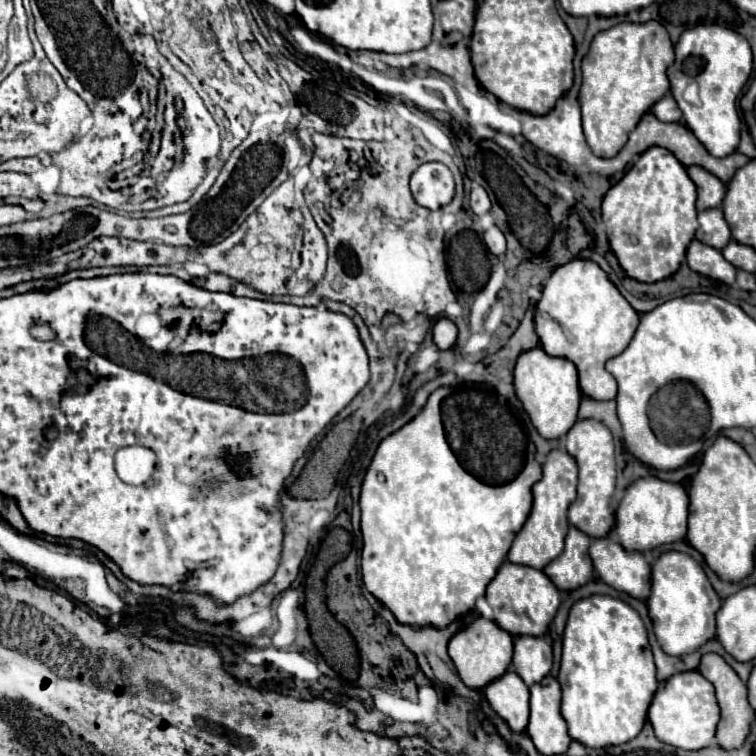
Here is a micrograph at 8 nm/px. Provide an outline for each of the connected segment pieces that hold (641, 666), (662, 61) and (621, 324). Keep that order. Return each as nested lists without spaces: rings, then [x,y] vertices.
[[[596,594],[578,600],[570,610],[564,630],[558,682],[562,686],[562,716],[568,722],[568,732],[572,740],[588,748],[606,748],[620,746],[636,738],[642,732],[648,706],[658,688],[652,650],[648,644],[644,622],[640,620],[638,612],[626,602],[610,596]]]
[[[654,20],[646,24],[622,22],[594,36],[590,52],[582,60],[582,88],[578,96],[584,136],[594,156],[614,158],[624,148],[628,134],[640,118],[670,90],[666,72],[672,62],[674,46],[670,36],[666,28]]]
[[[572,260],[558,266],[542,290],[542,298],[536,304],[536,334],[540,346],[550,356],[568,358],[580,378],[580,390],[594,400],[616,398],[616,380],[606,372],[606,360],[624,352],[630,344],[640,316],[618,292],[618,288],[606,278],[606,274],[594,262]]]

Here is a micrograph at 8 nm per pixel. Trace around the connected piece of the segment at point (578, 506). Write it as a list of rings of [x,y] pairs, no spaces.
[[[578,420],[566,434],[566,450],[578,464],[578,498],[568,510],[568,520],[590,538],[606,538],[614,526],[614,510],[610,504],[616,488],[612,434],[602,422]]]

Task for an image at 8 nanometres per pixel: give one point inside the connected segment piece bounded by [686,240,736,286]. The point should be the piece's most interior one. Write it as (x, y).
(703, 259)

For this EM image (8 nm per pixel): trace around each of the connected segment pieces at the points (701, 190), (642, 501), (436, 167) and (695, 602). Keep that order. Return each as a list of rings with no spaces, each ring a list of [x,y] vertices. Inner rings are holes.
[[[690,166],[688,176],[696,184],[696,190],[698,190],[698,202],[696,202],[698,210],[722,206],[722,198],[726,194],[726,184],[722,180],[718,180],[714,174],[710,174],[708,170],[700,166]]]
[[[640,478],[626,488],[626,494],[616,510],[616,534],[624,550],[644,552],[662,544],[678,542],[686,536],[688,494],[682,484],[664,482],[658,478]]]
[[[426,162],[412,174],[410,190],[420,206],[438,210],[454,198],[452,172],[440,162]]]
[[[666,552],[652,566],[652,594],[648,598],[656,638],[670,656],[686,656],[716,636],[714,614],[722,600],[708,582],[698,562],[682,552]]]

